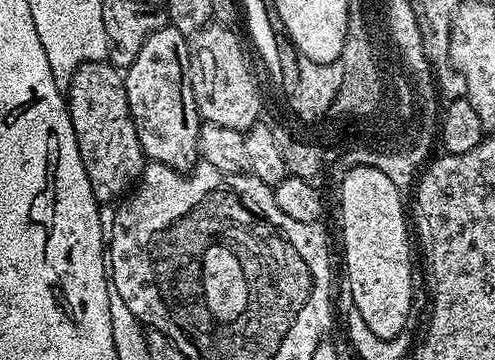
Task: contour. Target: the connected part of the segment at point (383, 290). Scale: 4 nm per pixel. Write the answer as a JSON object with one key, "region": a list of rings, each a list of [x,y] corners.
{"region":[[[357,165],[343,174],[341,181],[343,181],[343,189],[339,192],[339,208],[343,211],[343,264],[347,267],[347,280],[351,283],[350,303],[357,310],[357,314],[361,314],[361,318],[365,318],[365,322],[369,325],[369,330],[373,330],[373,334],[377,334],[377,338],[393,338],[393,334],[401,334],[408,331],[407,319],[411,316],[411,299],[415,296],[415,276],[411,273],[411,244],[413,248],[413,236],[409,231],[408,213],[407,216],[403,213],[403,197],[405,196],[392,180],[373,165]]]}

